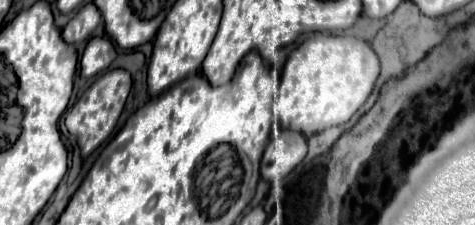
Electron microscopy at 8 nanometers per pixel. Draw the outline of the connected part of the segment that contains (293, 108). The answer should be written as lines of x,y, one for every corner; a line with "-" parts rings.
311,34
299,48
291,52
281,74
281,86
277,96
277,114
279,114
281,128
301,132
303,136
309,138
313,134
321,134
327,128
349,122
351,116
365,104
365,100
373,92
379,74
381,74
379,58
367,42
357,40
353,36
345,36
345,34
343,36

